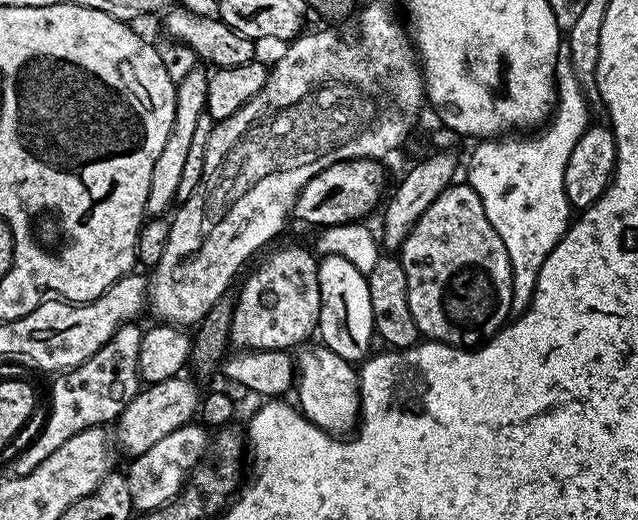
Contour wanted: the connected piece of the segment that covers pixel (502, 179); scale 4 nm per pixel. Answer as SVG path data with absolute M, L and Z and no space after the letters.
M561 58L556 63L556 103L554 111L547 121L546 126L541 127L536 140L508 140L512 138L488 138L472 152L472 161L468 164L468 176L466 183L471 186L482 198L482 210L486 210L486 218L490 218L490 226L498 230L498 238L502 238L502 246L506 246L506 254L510 258L510 270L512 271L512 311L519 314L528 308L532 301L534 286L538 282L538 270L542 270L542 262L558 246L558 242L564 237L564 232L570 223L570 205L566 198L566 186L564 181L568 178L566 162L570 162L570 150L578 146L578 138L590 123L588 117L588 100L584 97L586 88L580 83L579 77L568 58Z

